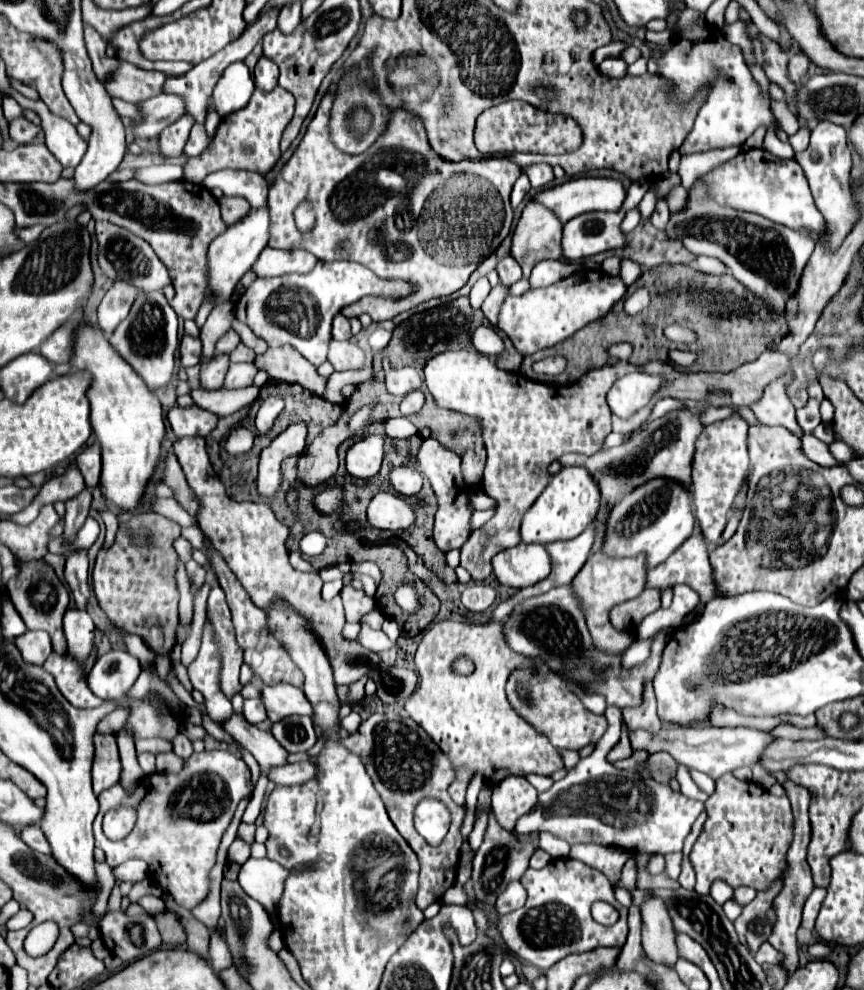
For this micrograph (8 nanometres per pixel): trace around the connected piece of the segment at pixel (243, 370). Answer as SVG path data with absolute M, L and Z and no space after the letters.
M241 362L241 364L231 364L227 378L225 378L225 388L245 388L253 384L253 378L257 374L255 362Z

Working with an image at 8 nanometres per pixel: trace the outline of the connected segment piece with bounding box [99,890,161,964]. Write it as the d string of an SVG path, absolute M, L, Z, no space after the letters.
M113 892L105 918L99 922L101 938L111 954L119 956L125 964L159 950L161 936L157 924L149 916L127 916L121 910L121 892Z

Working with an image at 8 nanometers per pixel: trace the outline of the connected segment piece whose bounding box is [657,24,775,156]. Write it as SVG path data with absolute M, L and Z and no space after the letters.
M693 26L689 32L679 34L675 46L665 52L659 64L659 74L675 84L675 90L683 100L691 98L695 90L711 82L711 92L707 102L701 106L695 126L679 148L681 156L693 152L707 152L713 148L741 146L759 126L771 128L775 116L769 108L769 96L761 90L759 82L751 76L741 50L723 38L719 28L711 26Z

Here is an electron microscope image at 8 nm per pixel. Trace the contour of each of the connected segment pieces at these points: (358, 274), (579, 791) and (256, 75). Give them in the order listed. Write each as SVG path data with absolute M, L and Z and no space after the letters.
M317 262L309 274L285 274L273 278L257 278L247 288L247 324L263 338L271 348L291 344L295 346L313 366L327 360L331 342L331 322L343 306L357 302L367 294L401 298L409 294L413 286L405 280L381 280L369 268L357 262Z
M607 706L605 718L609 728L595 744L595 750L587 758L581 758L565 778L557 780L547 792L539 794L539 806L519 818L515 832L551 832L569 844L615 846L625 848L627 852L663 856L681 852L691 824L703 812L703 802L691 800L653 778L645 780L639 772L617 770L609 764L605 756L611 750L611 742L619 742L621 710L617 706Z
M259 58L255 70L253 70L253 80L255 80L255 88L263 90L263 92L271 92L277 86L277 78L279 78L279 70L275 66L275 62L271 62L269 58Z

